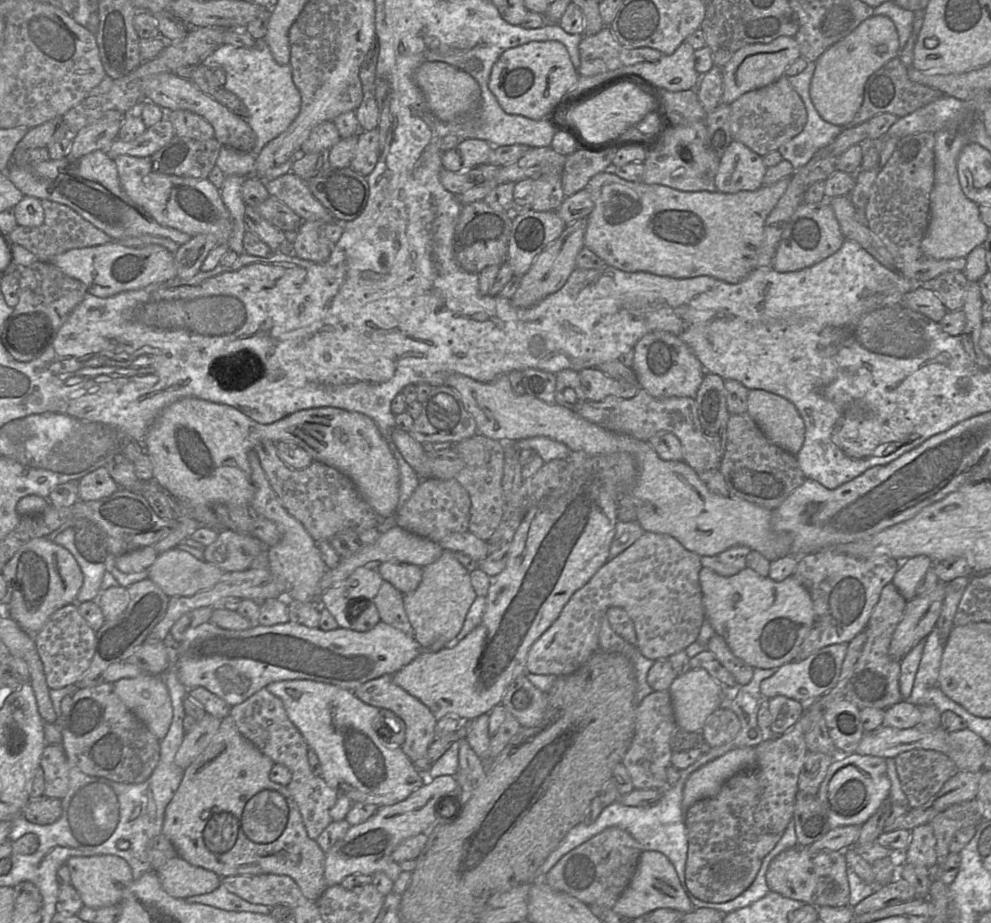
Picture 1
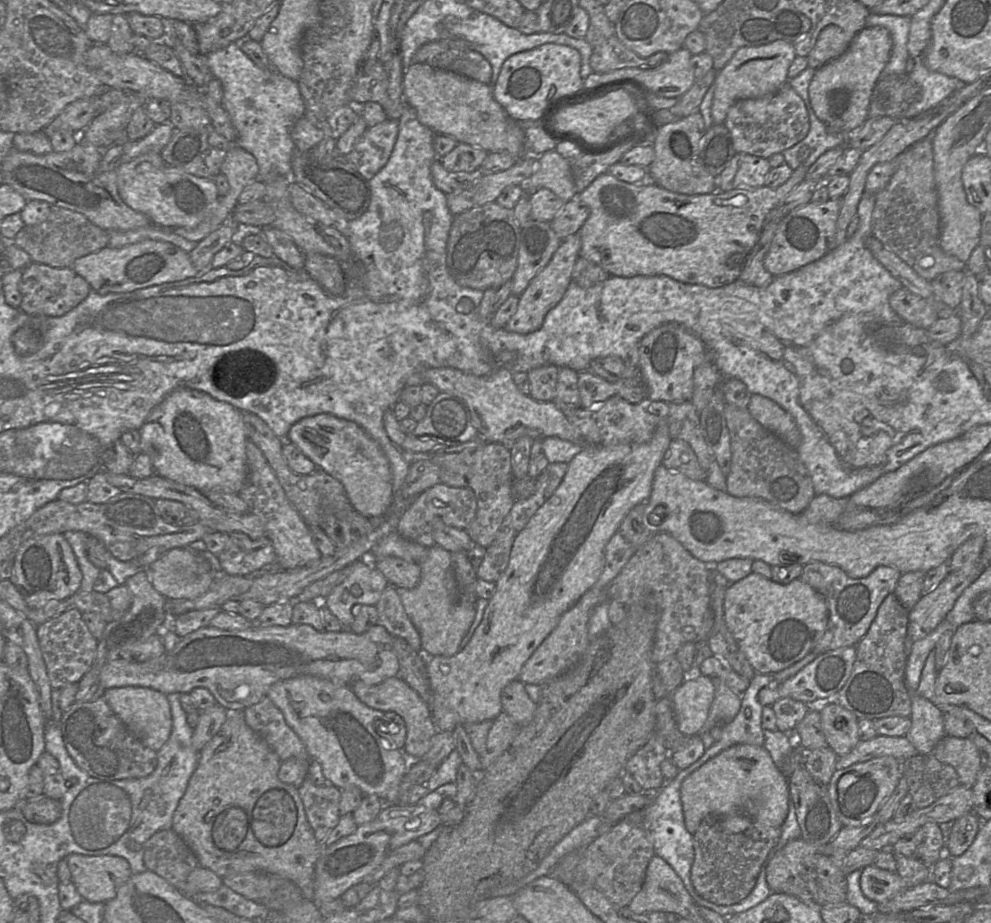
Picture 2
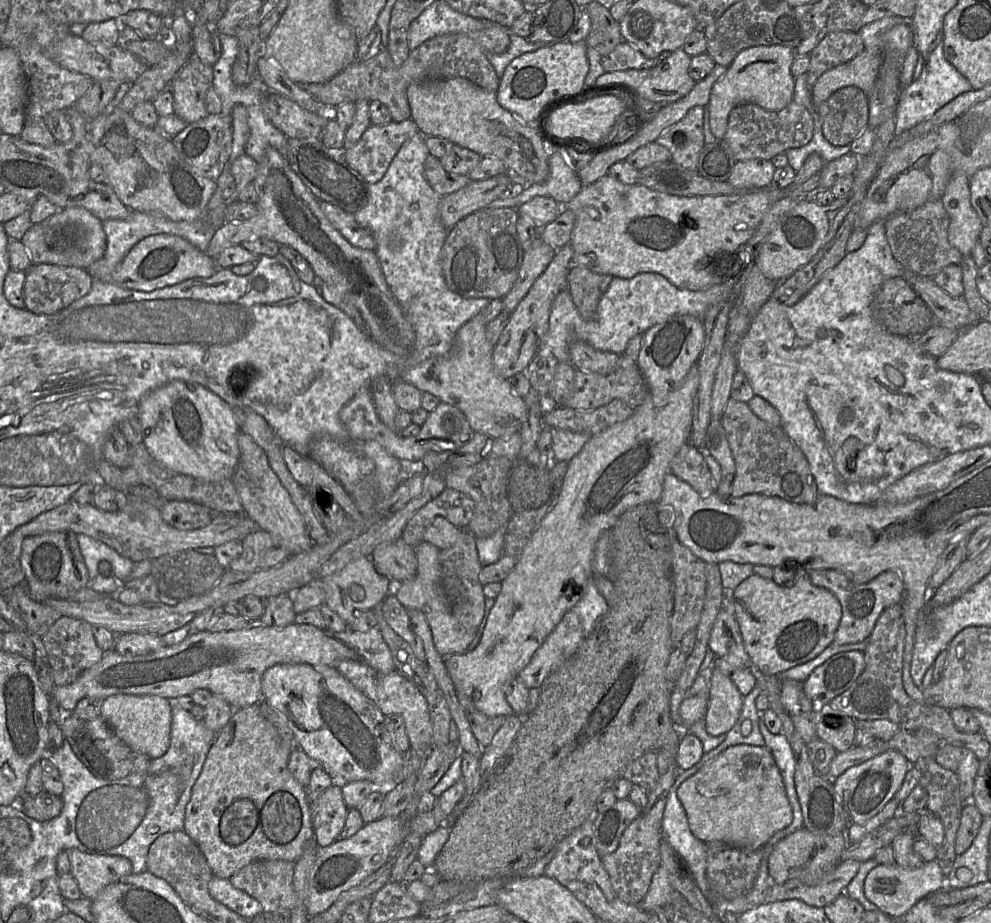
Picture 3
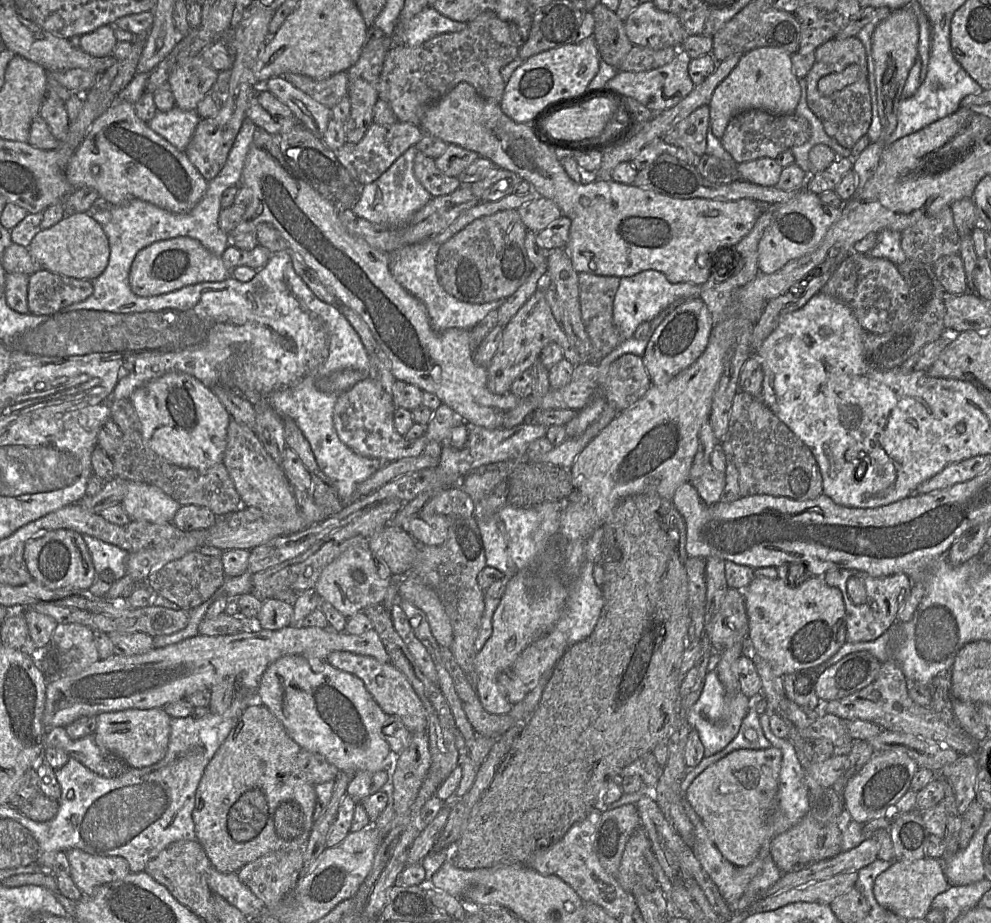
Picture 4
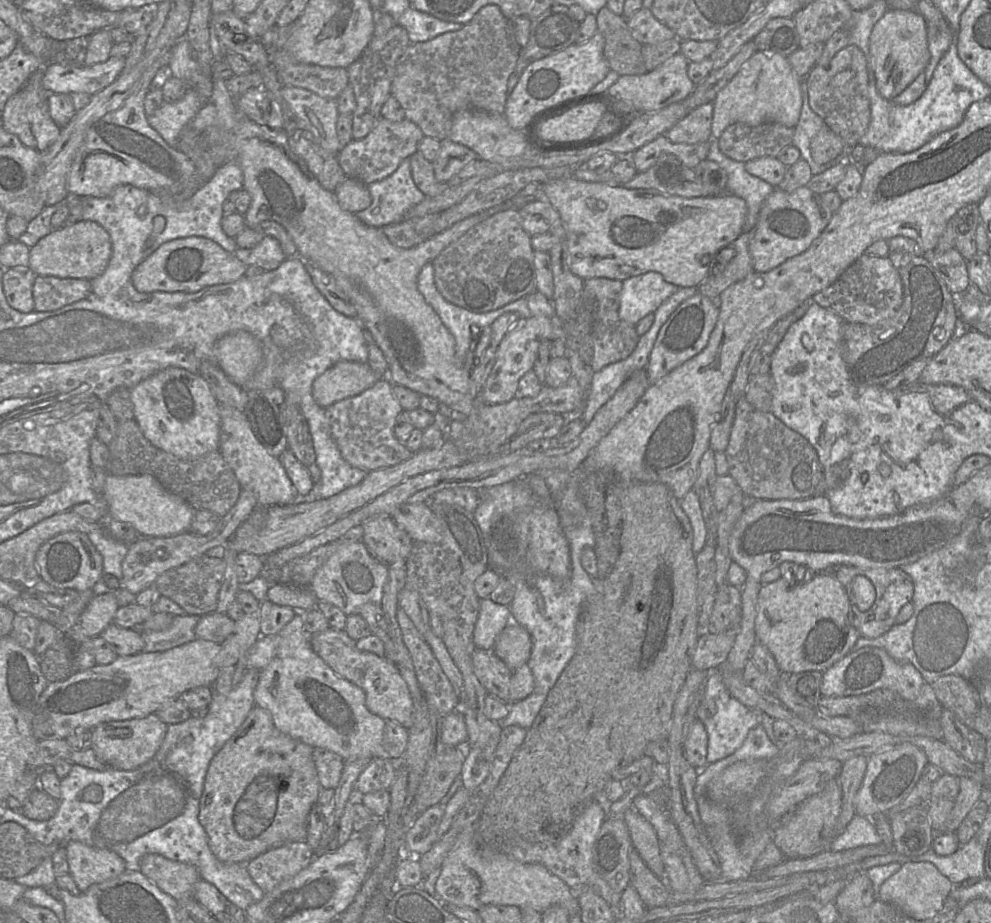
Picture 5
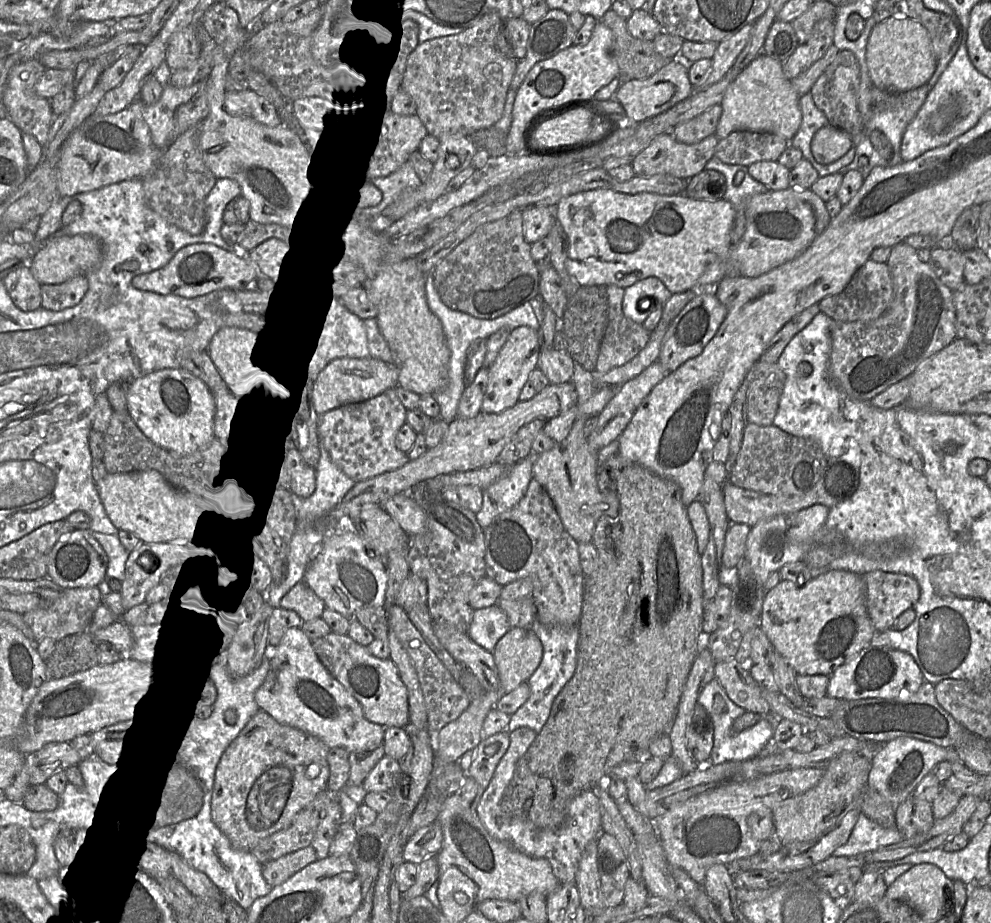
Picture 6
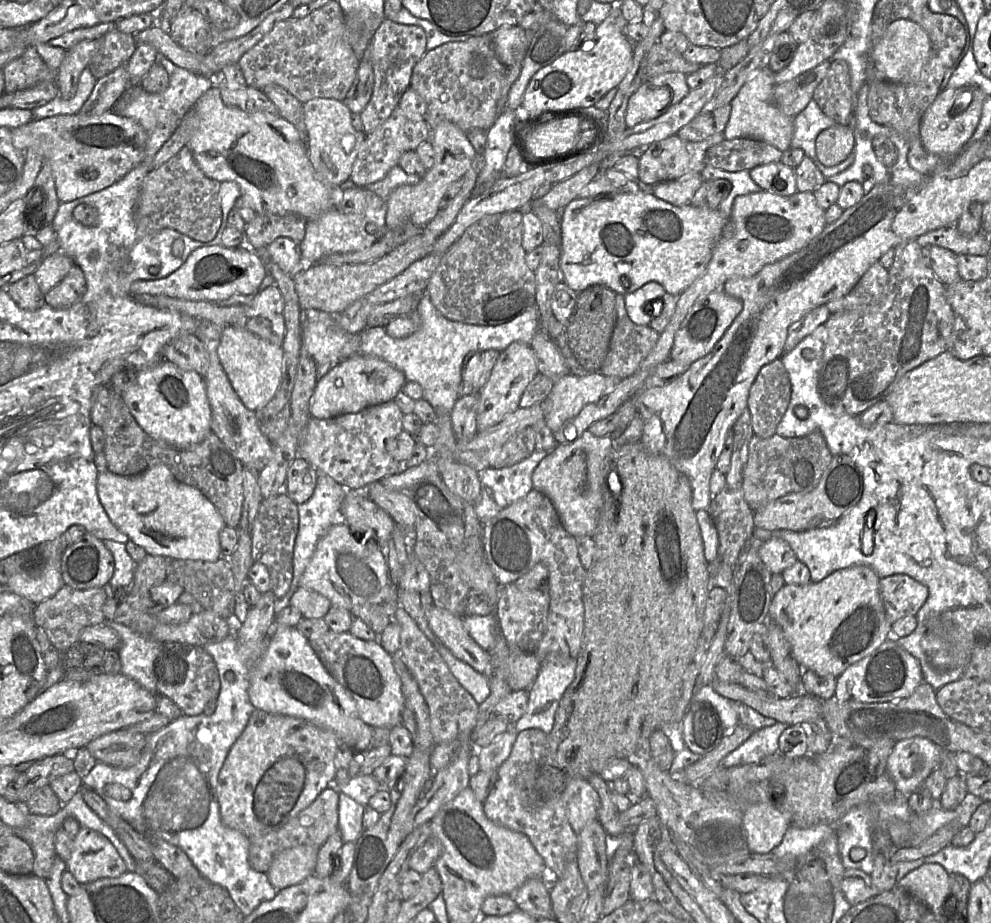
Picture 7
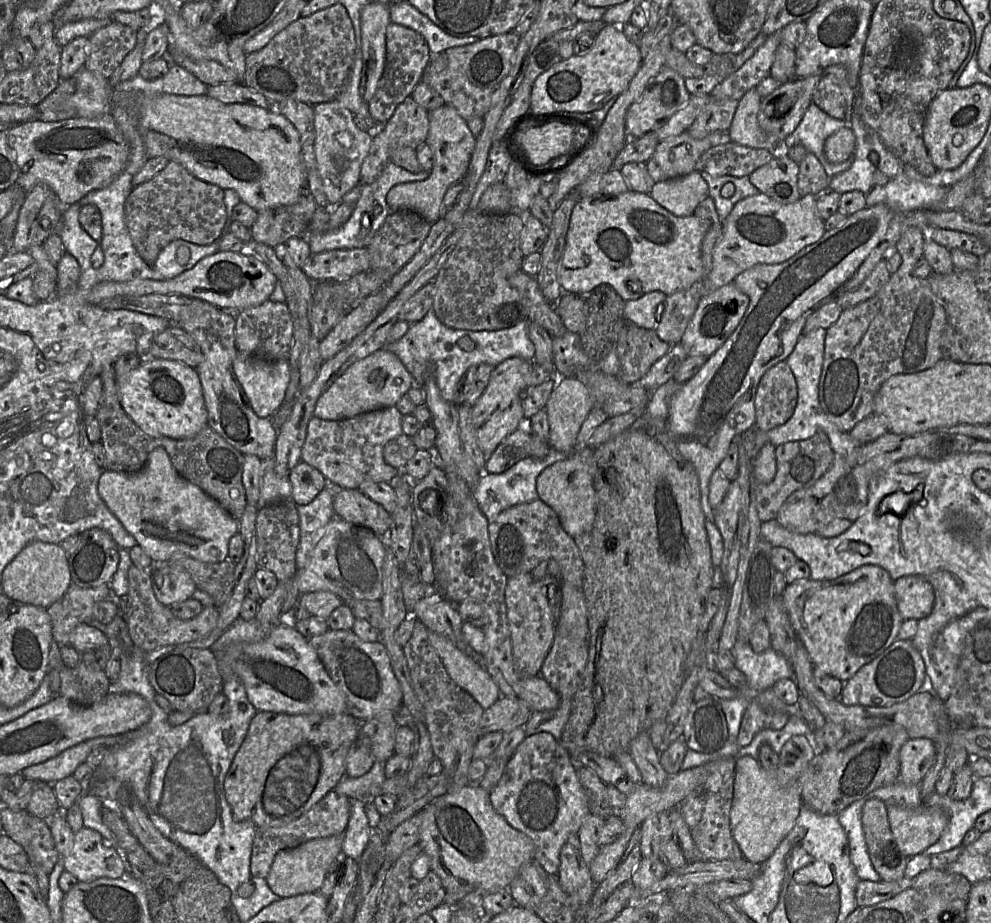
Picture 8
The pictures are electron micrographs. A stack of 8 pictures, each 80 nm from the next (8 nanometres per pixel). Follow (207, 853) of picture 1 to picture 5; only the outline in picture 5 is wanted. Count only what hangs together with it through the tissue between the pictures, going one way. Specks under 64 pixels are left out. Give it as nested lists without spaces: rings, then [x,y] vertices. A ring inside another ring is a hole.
[[[257,705],[251,709],[239,729],[211,760],[200,798],[198,819],[219,861],[247,864],[274,847],[306,842],[309,815],[322,789],[313,751],[314,747],[280,731],[268,711]]]

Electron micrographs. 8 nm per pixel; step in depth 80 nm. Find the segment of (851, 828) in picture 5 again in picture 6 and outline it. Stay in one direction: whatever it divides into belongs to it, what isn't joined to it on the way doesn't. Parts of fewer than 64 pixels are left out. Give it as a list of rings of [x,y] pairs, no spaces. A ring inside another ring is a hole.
[[[861,812],[847,842],[837,847],[833,855],[836,857],[864,855],[902,840],[904,839],[896,826],[885,828]]]

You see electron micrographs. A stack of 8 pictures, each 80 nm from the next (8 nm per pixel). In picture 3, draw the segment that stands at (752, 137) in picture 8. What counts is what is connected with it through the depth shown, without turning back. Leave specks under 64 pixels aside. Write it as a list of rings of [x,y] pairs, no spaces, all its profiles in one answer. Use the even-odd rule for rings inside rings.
[[[782,45],[754,46],[742,50],[727,71],[713,85],[707,104],[712,134],[723,139],[731,110],[739,104],[754,103],[770,111],[785,108],[794,97],[795,78],[791,65],[795,49]]]

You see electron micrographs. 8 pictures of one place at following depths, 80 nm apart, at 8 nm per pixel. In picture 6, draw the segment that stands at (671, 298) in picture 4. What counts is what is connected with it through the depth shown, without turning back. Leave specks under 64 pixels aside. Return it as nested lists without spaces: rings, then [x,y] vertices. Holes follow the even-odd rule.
[[[648,277],[624,288],[622,310],[628,319],[643,324],[656,307],[663,307],[672,293],[656,277]]]

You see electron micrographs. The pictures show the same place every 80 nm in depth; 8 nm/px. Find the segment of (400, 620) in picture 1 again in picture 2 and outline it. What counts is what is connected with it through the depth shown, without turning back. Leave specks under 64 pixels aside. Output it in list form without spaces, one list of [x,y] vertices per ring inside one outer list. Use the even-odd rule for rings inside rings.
[[[388,584],[375,606],[379,624],[391,635],[405,639],[414,650],[421,650],[420,634],[404,609],[397,587]]]

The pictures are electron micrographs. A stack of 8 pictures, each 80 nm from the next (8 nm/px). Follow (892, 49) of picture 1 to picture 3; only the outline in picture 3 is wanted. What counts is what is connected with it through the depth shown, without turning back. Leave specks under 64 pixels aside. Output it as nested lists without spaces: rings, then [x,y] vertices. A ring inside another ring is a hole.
[[[866,48],[852,60],[824,72],[811,90],[814,106],[826,101],[836,91],[855,86],[869,99],[878,78],[881,66],[881,53]]]

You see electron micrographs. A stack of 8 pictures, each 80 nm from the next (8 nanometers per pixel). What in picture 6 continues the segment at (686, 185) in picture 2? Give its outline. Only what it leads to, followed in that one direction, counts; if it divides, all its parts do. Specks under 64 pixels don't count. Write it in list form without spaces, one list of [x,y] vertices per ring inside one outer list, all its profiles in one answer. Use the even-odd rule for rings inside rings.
[[[715,105],[700,115],[677,125],[670,133],[683,144],[696,144],[714,135],[722,114],[722,107]]]

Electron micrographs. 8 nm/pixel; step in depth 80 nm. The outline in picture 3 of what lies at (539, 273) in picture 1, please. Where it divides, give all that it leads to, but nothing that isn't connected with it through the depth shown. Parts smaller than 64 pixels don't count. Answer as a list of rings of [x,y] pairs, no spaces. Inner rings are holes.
[[[571,244],[556,250],[545,271],[536,279],[528,293],[520,301],[504,327],[497,344],[494,346],[492,362],[497,374],[511,380],[519,372],[525,371],[536,356],[542,338],[549,328],[549,316],[556,296],[568,285],[568,273],[573,259]]]

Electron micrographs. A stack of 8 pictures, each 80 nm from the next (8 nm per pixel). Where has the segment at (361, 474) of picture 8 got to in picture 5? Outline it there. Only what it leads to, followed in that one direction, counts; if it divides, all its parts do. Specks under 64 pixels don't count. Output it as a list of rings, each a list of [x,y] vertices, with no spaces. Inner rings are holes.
[[[382,378],[359,395],[332,404],[326,409],[331,433],[343,458],[352,466],[367,472],[395,466],[413,456],[394,434],[397,417],[403,411],[393,394],[393,384]]]

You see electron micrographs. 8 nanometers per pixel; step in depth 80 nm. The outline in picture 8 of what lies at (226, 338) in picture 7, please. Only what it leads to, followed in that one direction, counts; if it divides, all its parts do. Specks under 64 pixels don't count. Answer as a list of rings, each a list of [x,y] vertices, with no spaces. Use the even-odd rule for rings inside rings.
[[[238,354],[232,368],[253,411],[261,418],[271,418],[282,405],[290,382],[288,360],[268,361]]]

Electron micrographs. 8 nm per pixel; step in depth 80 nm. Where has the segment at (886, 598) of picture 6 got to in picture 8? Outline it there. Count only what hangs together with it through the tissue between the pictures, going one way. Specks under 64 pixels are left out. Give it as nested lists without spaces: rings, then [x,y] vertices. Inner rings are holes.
[[[904,576],[894,581],[894,595],[904,620],[921,620],[932,612],[935,594],[929,581],[920,576]]]

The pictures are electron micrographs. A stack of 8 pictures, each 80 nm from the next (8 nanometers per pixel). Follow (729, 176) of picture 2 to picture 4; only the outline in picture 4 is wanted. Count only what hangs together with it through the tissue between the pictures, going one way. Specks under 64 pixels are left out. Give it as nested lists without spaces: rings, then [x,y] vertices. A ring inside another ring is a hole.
[[[764,157],[738,163],[737,173],[741,180],[764,187],[775,186],[783,168],[776,159]]]

